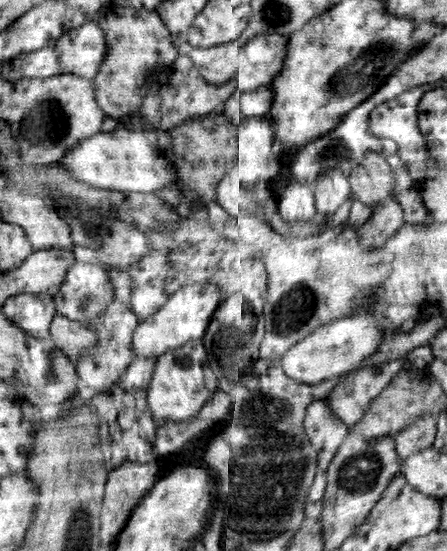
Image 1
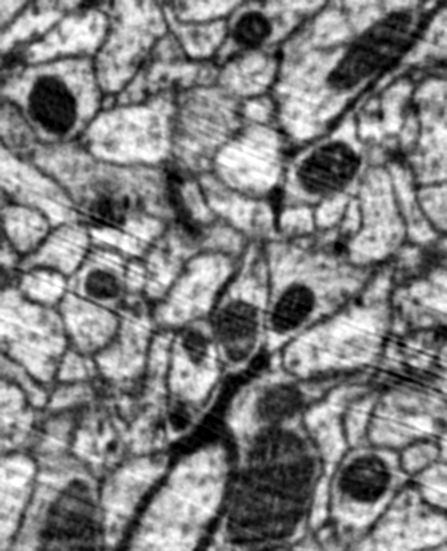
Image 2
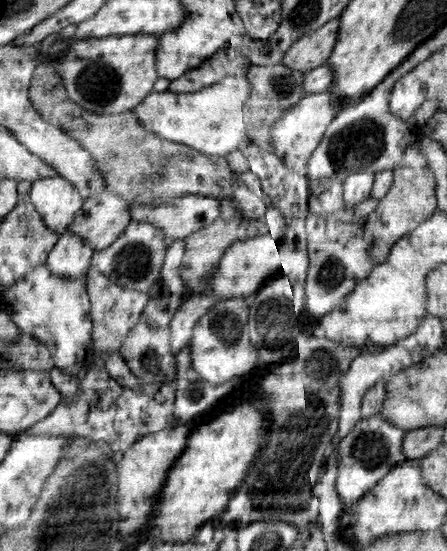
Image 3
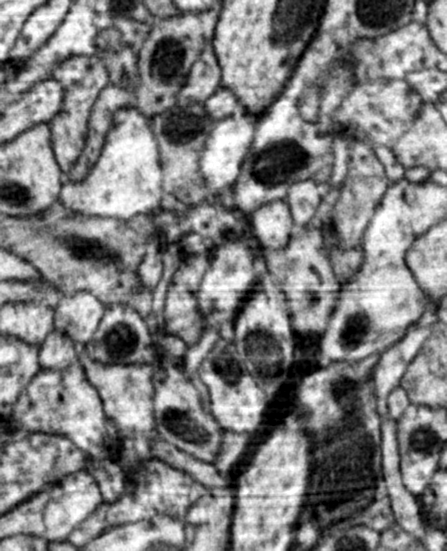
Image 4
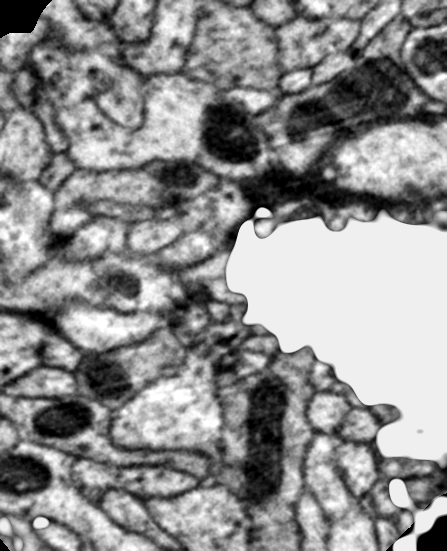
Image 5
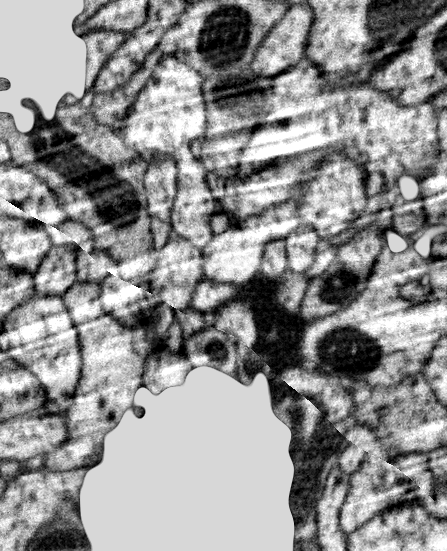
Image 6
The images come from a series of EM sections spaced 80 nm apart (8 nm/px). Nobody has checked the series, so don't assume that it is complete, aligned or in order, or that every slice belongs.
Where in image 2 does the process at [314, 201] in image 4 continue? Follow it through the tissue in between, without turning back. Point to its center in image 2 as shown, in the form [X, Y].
[331, 211]

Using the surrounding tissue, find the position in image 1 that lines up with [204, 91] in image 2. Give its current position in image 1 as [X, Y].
[220, 117]

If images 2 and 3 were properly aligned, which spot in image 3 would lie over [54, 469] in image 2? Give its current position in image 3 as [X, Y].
[74, 444]

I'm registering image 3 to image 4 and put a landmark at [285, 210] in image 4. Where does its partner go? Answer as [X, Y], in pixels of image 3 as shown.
[338, 196]

